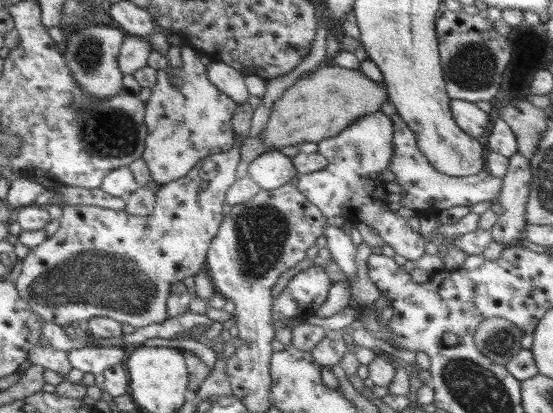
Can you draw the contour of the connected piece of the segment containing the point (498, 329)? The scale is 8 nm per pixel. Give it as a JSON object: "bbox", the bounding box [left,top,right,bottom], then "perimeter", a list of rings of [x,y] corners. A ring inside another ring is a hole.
{"bbox":[473,317,525,365],"perimeter":[[[502,317],[485,318],[473,335],[475,347],[496,364],[505,365],[520,352],[525,332]]]}

